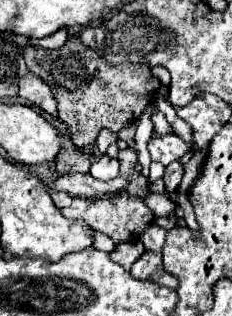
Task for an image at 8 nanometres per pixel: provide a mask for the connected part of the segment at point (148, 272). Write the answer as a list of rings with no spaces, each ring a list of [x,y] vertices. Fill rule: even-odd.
[[[143,252],[143,256],[131,266],[131,274],[133,276],[143,276],[143,280],[151,280],[155,284],[167,286],[167,288],[175,288],[177,286],[177,278],[167,274],[161,266],[161,252]]]

